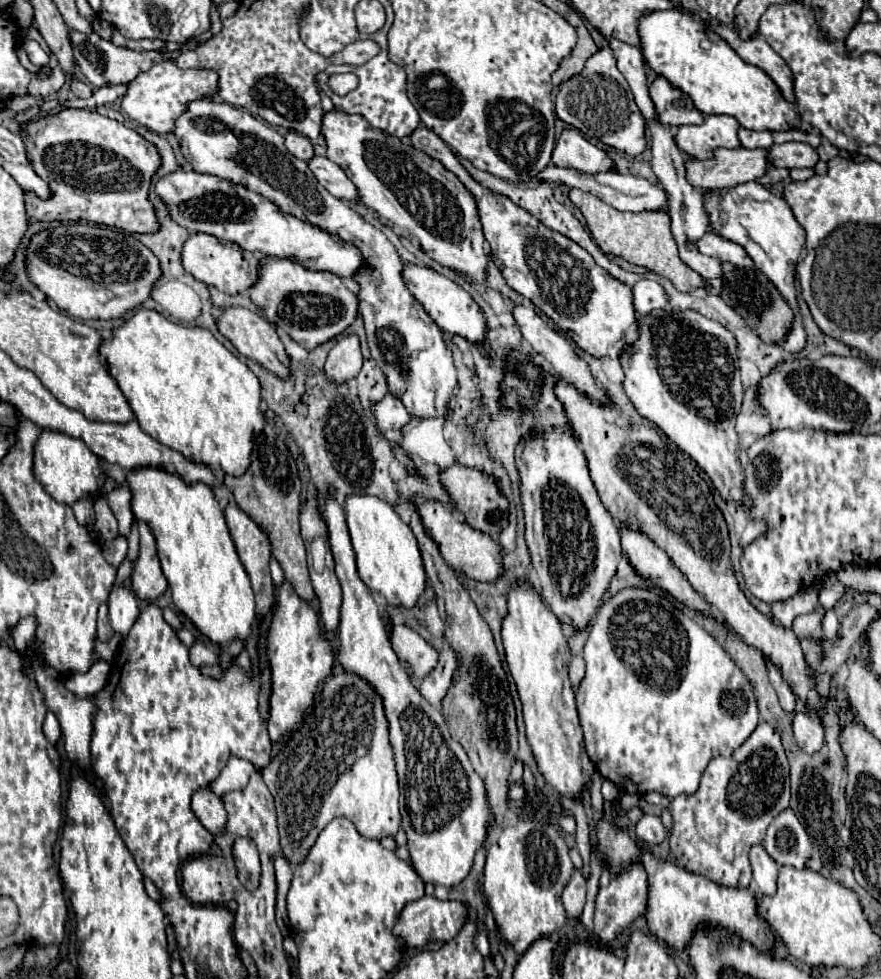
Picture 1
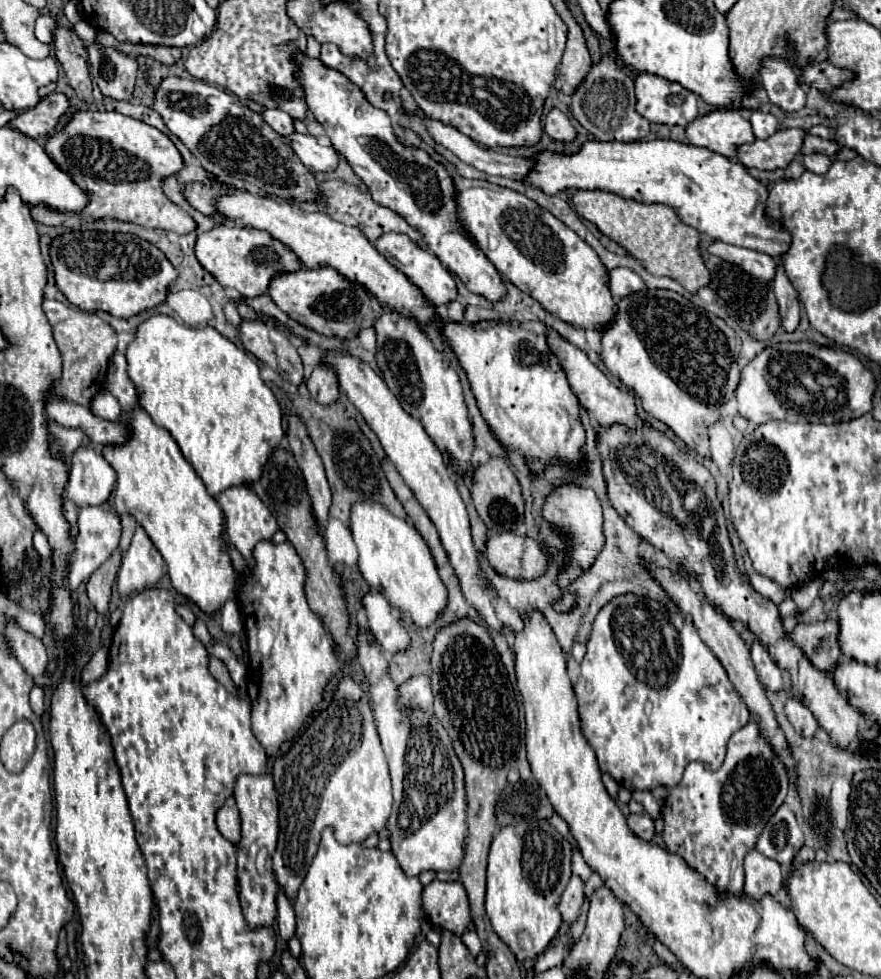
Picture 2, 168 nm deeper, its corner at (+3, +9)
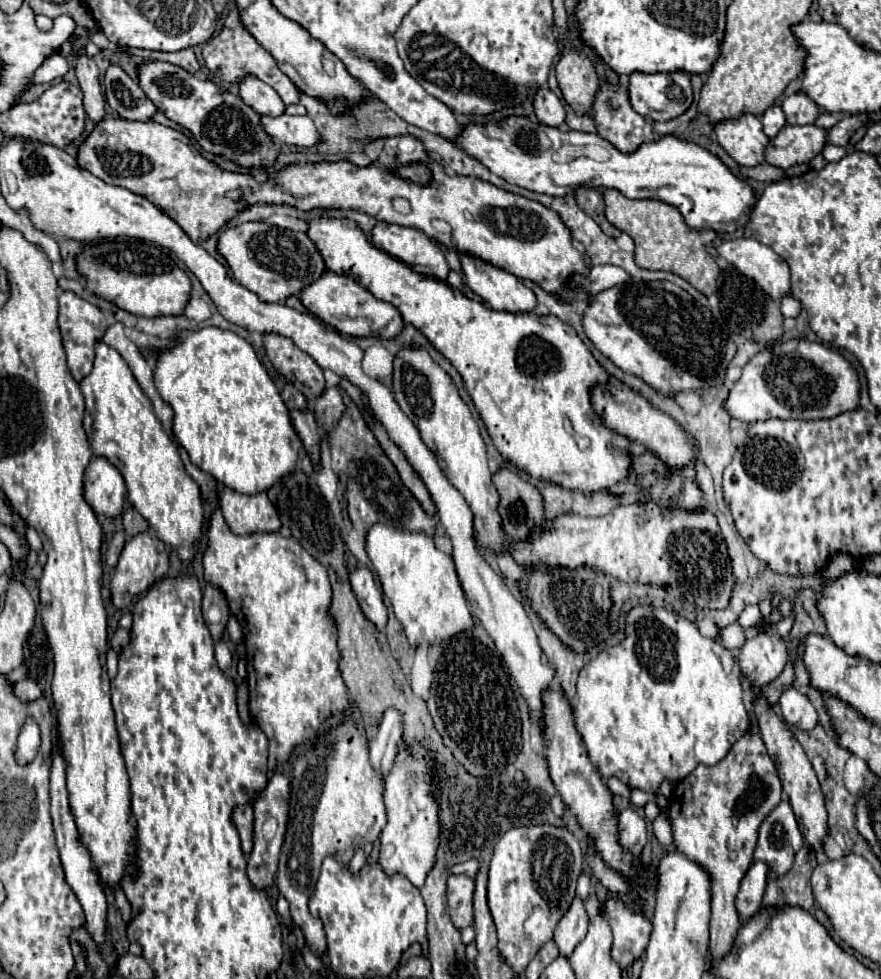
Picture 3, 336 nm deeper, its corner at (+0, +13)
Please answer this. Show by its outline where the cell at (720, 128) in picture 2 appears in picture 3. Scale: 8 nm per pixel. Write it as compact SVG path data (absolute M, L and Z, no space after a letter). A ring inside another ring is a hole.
M742 115L736 121L722 121L714 127L718 143L726 153L744 167L756 167L764 163L764 151L770 139L762 131L762 123L756 115Z

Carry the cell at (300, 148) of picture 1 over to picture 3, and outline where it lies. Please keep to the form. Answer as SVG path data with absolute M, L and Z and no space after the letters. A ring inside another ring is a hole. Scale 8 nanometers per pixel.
M254 75L242 77L240 97L256 113L270 115L270 117L278 117L280 113L284 113L284 103L282 103L280 95L264 81L258 81L258 77L254 77Z

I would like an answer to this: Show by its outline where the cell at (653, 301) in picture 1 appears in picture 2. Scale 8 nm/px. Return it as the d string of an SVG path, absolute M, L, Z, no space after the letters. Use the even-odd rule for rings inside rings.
M625 267L609 271L609 287L611 287L615 301L621 301L623 297L629 297L631 293L645 289L643 279L635 271L625 269Z

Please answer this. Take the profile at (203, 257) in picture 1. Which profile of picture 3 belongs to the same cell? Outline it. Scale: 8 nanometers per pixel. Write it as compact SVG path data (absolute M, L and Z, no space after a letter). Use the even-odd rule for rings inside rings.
M242 223L238 227L220 231L218 251L228 261L236 281L240 285L244 285L246 289L254 291L266 303L278 303L278 301L286 301L292 295L300 295L304 287L308 287L312 281L322 277L322 273L326 271L322 255L318 253L316 245L312 249L312 241L310 241L310 237L306 233L294 233L294 231L280 229L280 227L268 225L268 223Z

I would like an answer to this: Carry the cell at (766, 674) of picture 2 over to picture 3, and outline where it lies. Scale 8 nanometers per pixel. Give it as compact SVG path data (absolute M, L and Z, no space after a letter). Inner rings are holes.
M760 633L744 643L738 651L738 667L750 687L760 689L772 683L788 661L786 645L782 639L772 639L768 633Z

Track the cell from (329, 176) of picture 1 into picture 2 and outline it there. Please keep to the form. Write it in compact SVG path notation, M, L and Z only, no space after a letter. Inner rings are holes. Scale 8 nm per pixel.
M301 133L289 135L287 141L307 169L323 171L323 173L333 173L337 169L339 155L333 147L323 147L315 141L315 137Z

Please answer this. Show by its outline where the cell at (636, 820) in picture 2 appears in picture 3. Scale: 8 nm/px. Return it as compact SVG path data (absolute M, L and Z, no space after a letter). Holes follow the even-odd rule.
M626 809L618 815L618 843L632 855L640 855L646 845L646 821L634 809Z

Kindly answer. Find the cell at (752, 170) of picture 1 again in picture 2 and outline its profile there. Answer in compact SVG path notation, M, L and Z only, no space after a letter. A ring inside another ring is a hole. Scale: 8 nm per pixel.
M783 129L767 139L755 139L753 143L741 145L737 149L737 161L747 169L785 169L799 153L805 131L801 129Z

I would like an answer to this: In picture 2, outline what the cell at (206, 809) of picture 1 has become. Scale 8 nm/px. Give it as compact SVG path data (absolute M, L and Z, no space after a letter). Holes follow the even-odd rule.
M229 797L215 813L215 821L217 821L217 829L219 833L229 839L231 843L237 843L241 837L241 823L239 823L239 811L235 805L235 799Z

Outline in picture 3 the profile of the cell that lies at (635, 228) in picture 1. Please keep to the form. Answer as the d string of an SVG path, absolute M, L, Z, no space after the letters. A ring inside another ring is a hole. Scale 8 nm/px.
M616 189L604 191L606 201L606 217L620 231L626 231L636 243L636 265L642 269L658 269L670 271L682 279L686 279L694 289L704 295L712 295L716 291L716 279L720 275L720 267L714 257L706 251L706 245L716 237L712 229L692 229L684 223L684 217L674 205L668 205L658 199L628 199Z

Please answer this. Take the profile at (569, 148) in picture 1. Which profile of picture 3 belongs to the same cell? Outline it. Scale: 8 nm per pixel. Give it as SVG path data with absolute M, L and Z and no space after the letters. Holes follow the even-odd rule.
M538 87L534 93L534 113L540 123L552 125L552 127L562 125L566 117L560 99L546 87Z

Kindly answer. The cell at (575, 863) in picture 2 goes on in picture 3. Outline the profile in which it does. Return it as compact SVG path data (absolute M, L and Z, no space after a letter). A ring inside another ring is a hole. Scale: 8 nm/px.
M584 871L584 873L580 875L576 893L578 893L578 897L582 897L582 901L586 903L586 899L588 899L588 893L590 893L590 873L588 873L588 871Z

